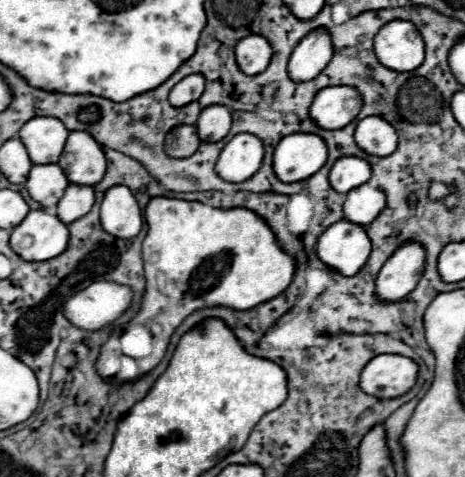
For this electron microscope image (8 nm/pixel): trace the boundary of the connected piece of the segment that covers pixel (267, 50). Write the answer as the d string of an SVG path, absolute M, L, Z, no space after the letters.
M248 35L236 45L236 63L242 73L258 75L272 59L272 47L262 35Z

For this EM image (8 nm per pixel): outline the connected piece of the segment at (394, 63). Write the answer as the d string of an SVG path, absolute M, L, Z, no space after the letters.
M390 21L374 37L378 61L394 71L414 71L424 61L424 41L410 21Z

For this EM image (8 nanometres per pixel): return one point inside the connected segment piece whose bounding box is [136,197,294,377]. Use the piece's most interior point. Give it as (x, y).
(195, 256)

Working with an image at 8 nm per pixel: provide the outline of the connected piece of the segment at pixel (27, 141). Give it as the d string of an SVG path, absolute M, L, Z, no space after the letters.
M34 117L28 123L24 123L24 127L20 129L20 141L28 149L32 163L58 163L58 157L64 149L66 137L68 137L68 129L56 117Z

